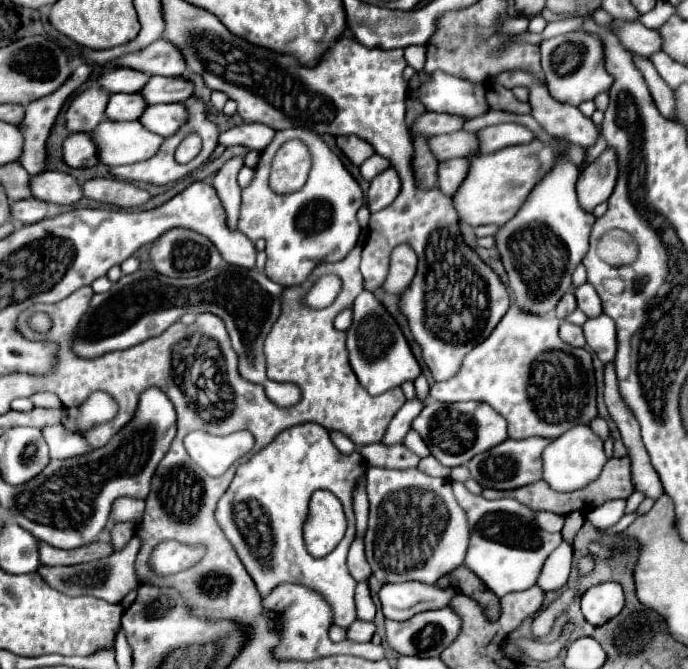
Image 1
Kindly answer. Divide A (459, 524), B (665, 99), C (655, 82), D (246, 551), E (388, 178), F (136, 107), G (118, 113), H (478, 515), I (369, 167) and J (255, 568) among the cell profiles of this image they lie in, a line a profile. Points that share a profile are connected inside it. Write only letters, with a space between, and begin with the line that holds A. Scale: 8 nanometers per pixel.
A
B C
D J
E
F G
H
I

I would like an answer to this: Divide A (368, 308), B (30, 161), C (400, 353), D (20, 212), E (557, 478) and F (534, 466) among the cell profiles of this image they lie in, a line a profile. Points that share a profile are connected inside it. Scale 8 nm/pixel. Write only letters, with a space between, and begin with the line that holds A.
A C
B
D
E
F

